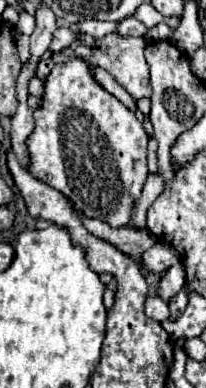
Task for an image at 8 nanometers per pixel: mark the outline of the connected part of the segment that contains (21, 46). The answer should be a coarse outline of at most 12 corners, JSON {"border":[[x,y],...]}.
{"border":[[22,34],[16,40],[22,62],[30,58],[30,36]]}

